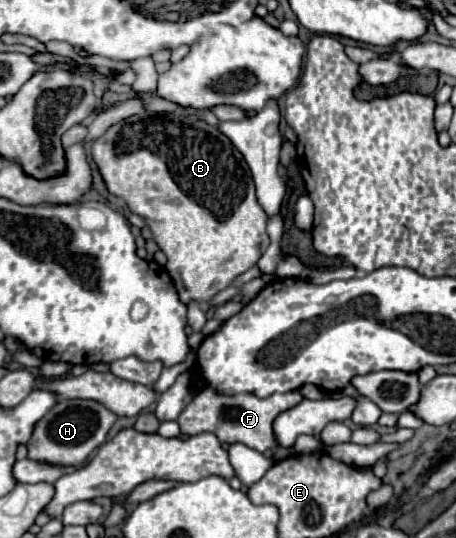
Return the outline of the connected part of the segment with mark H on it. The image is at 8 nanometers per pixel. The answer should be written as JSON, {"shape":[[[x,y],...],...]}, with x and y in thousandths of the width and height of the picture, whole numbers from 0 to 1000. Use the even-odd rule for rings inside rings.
{"shape":[[[129,742],[121,757],[77,786],[68,816],[59,823],[59,849],[125,868],[178,868],[191,861],[195,846],[235,816],[235,805],[252,783],[257,771],[213,745]]]}

